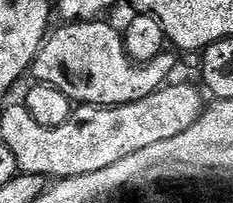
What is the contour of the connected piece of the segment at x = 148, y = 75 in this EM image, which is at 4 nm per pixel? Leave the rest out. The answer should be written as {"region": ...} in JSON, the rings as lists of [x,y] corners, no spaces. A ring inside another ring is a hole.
{"region":[[[85,21],[57,26],[36,54],[31,78],[66,93],[73,104],[86,107],[117,107],[142,101],[173,78],[171,75],[176,71],[176,63],[178,67],[178,59],[171,55],[171,50],[164,50],[149,63],[133,63],[126,53],[121,28],[104,22]]]}

